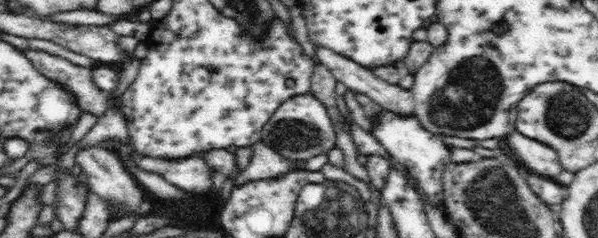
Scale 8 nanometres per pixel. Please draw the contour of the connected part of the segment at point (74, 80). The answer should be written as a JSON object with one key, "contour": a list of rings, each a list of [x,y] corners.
{"contour":[[[41,50],[22,51],[41,74],[71,92],[82,111],[98,117],[113,106],[114,98],[110,98],[109,92],[97,88],[93,82],[91,68],[75,65],[65,58]]]}

